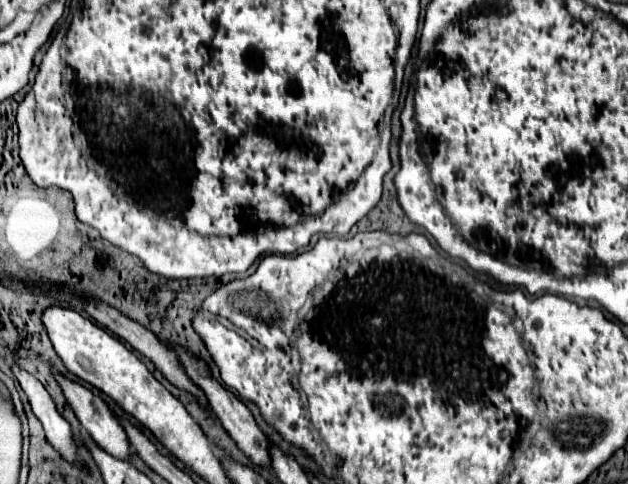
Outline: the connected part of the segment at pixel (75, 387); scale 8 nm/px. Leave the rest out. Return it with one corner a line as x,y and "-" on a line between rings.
51,369
51,375
53,375
53,379
55,379
55,383
61,387
61,391
63,391
63,395
65,395
65,399
67,399
67,403
69,403
69,407
75,411
75,415
77,415
77,419
79,419
79,423
85,427
85,431
93,437
93,441
101,447
101,449
105,449
109,455
113,455
113,457
117,457
117,459
129,459
129,453
131,453
131,447
129,447
129,441
125,439
125,431
121,429
121,425
117,423
117,419
115,419
115,415
111,413
111,409
107,407
107,403
101,399
101,397
97,397
97,395
93,395
89,389
85,389
83,385
79,385
79,383
75,383
75,381
71,381
71,379
67,379
65,375
61,375
57,369

